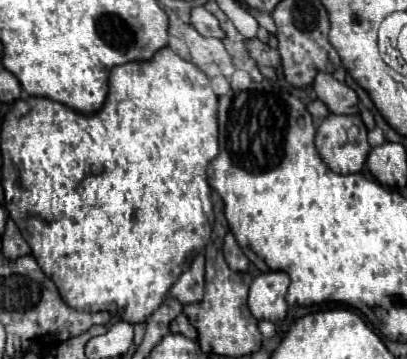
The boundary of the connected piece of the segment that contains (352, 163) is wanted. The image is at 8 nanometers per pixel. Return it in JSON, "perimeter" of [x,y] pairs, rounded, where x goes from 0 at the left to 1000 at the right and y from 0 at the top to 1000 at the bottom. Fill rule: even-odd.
{"perimeter":[[[808,318],[789,340],[779,357],[774,407],[794,451],[828,485],[887,479],[912,418],[902,396],[902,357],[887,329],[828,318]],[[867,357],[877,362],[877,379],[862,373]]]}

